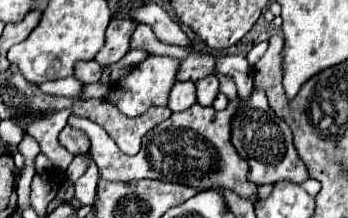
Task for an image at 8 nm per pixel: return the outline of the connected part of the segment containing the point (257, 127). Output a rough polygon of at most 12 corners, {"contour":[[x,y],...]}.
{"contour":[[262,91],[240,101],[232,143],[250,181],[310,175]]}

